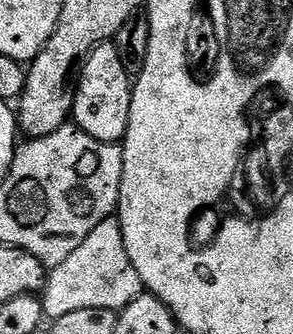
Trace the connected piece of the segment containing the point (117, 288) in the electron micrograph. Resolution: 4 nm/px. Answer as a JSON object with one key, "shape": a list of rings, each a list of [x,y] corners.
{"shape":[[[111,217],[100,221],[66,261],[49,270],[40,300],[46,313],[57,313],[61,307],[120,312],[143,291],[140,273],[136,273],[136,265],[132,265],[132,257],[124,249],[120,221]]]}

